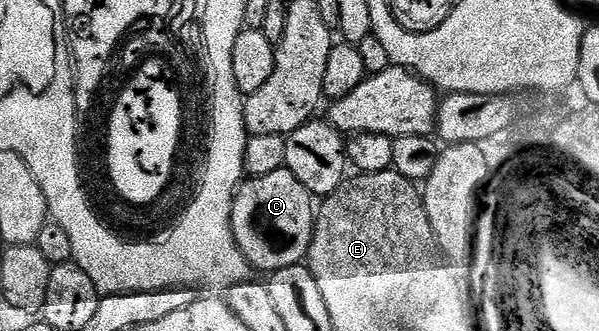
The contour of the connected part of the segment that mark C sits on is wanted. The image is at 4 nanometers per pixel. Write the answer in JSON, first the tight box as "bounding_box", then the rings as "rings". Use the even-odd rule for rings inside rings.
{"bounding_box":[232,167,316,274],"rings":[[[286,167],[263,177],[247,179],[234,195],[232,230],[234,241],[250,263],[263,274],[284,270],[307,259],[314,240],[316,200]],[[315,203],[315,204],[314,204]]]}

